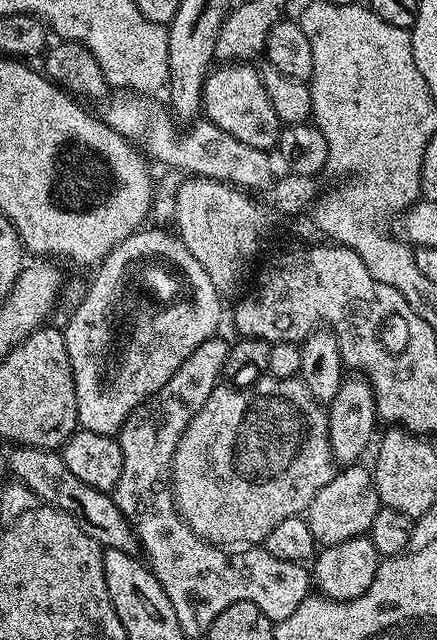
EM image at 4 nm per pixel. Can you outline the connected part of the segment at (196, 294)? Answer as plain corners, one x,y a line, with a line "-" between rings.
164,227
141,228
139,231
129,235
126,240
117,245
98,266
96,278
91,278
88,294
86,299
74,311
74,319
70,319
68,325
63,326
62,332
66,339
66,355
70,355
70,367
74,375
74,391
78,399
78,425
79,428
89,429
95,433
107,433
109,435
119,434
120,428
124,426
124,420
137,409
142,401
148,400
161,389
172,376
178,367
190,354
196,350
196,346
209,341
211,337
217,336
222,317
222,297
210,282
210,277
202,268
202,263
190,255
190,251
182,242
175,232
169,231

